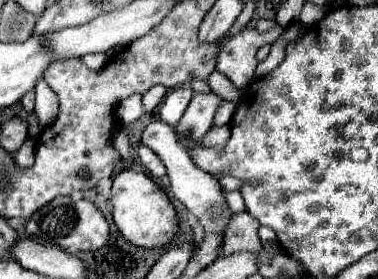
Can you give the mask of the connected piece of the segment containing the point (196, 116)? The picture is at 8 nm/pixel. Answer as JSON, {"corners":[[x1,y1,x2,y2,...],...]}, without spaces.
{"corners":[[215,92,195,94,187,106,183,118,179,120,179,124,175,128,179,138,197,140,197,138,205,136,205,132,213,126,213,116,221,104,223,104,223,98,217,96]]}

